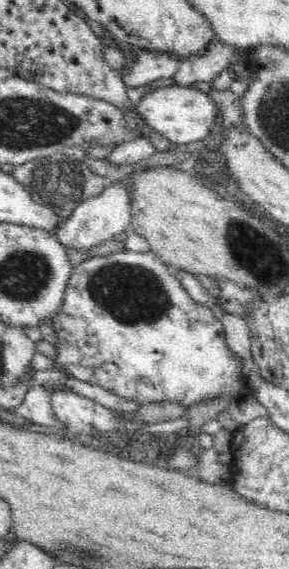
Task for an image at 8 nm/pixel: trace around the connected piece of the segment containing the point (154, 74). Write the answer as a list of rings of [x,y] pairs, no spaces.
[[[141,50],[130,68],[124,67],[122,81],[129,89],[149,85],[153,81],[169,79],[179,69],[179,56],[167,52]]]

